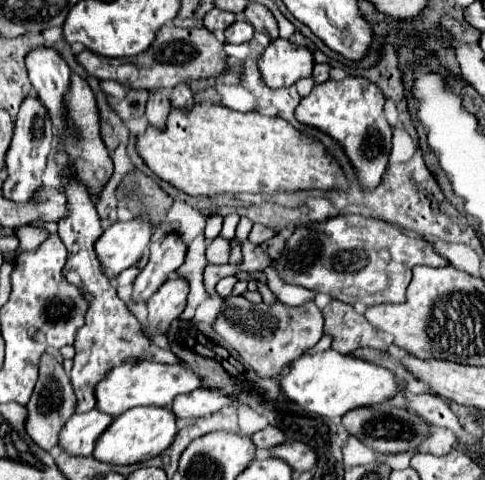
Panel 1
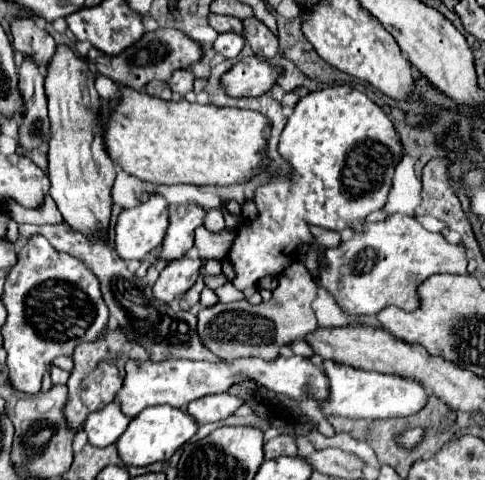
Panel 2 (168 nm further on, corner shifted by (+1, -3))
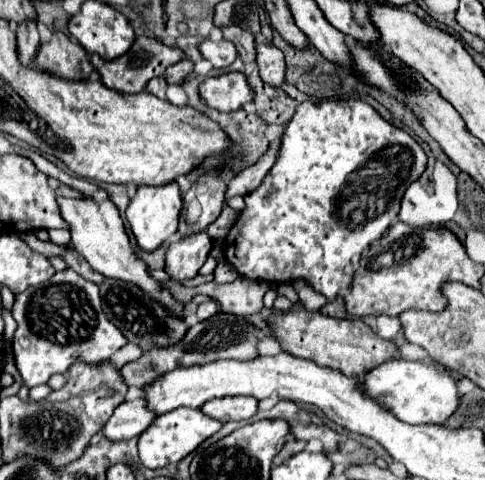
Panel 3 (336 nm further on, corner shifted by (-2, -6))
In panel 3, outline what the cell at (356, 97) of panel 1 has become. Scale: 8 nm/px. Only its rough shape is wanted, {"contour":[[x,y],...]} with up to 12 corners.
{"contour":[[304,101],[230,229],[246,279],[334,299],[426,153]]}

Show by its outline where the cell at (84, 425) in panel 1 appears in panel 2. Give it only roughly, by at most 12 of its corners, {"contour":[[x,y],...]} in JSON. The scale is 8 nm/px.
{"contour":[[117,402],[89,414],[89,444],[105,448],[119,440],[133,418]]}

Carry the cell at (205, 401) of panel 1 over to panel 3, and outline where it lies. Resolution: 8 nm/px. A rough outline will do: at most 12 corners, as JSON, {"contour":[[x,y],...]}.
{"contour":[[220,397],[200,407],[220,423],[250,419],[252,397]]}

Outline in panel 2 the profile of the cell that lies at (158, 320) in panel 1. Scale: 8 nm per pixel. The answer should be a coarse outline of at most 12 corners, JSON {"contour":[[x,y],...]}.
{"contour":[[187,254],[167,262],[153,286],[171,304],[195,284],[201,258]]}

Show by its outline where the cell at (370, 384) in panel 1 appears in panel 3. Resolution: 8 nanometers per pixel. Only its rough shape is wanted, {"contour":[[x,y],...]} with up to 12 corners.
{"contour":[[386,361],[360,387],[410,425],[440,425],[460,401],[448,373]]}

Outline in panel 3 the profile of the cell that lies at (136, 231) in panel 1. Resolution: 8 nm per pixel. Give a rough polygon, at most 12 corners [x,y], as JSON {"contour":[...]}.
{"contour":[[176,181],[138,187],[126,209],[138,247],[154,251],[178,231]]}

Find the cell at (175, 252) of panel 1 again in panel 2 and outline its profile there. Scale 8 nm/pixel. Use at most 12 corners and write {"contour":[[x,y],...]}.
{"contour":[[179,206],[171,216],[159,260],[193,248],[193,232],[207,212]]}

